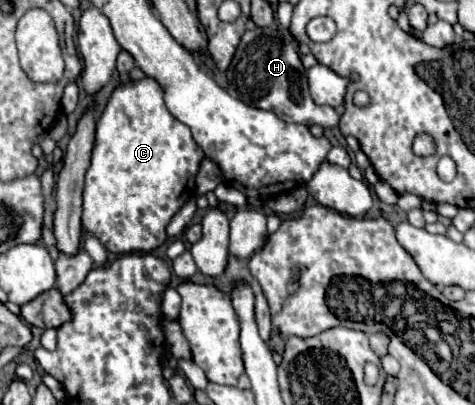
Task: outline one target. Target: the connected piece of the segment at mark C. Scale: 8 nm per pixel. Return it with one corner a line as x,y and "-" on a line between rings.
146,77
142,81
130,81
128,85
120,85
118,89
114,89
108,105
104,107
100,119
98,119
98,125
96,125
96,145
92,149
92,163
90,163
90,169
86,173
86,181
84,181
84,213
82,213
82,227
86,233
94,235
104,247
106,251
110,253
116,253
116,255
126,255
126,253
150,253
154,249
158,249
160,245
166,243
166,225
170,223
170,219
180,211
180,207
190,199
194,197
194,179
196,179
196,173
198,173
198,167
200,167
200,161
204,159
204,153
202,149
196,145
196,141
192,139
192,133
190,129
174,119
170,115
170,111
166,109
164,105
164,95
162,95
162,89
160,85

